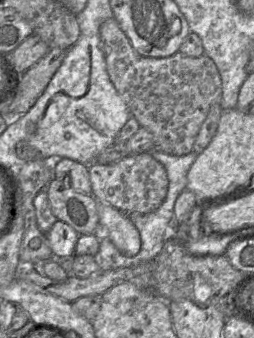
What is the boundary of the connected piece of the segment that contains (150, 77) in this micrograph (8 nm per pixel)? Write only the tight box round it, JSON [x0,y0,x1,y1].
[99,17,222,156]

